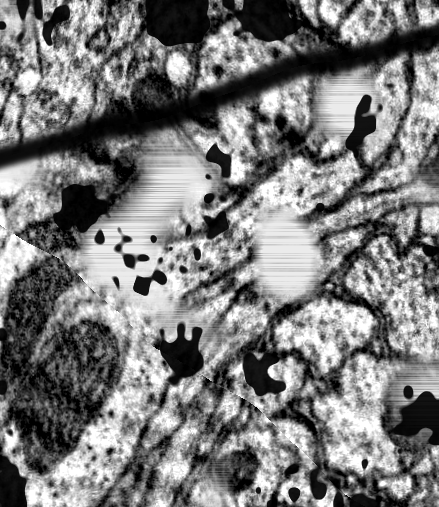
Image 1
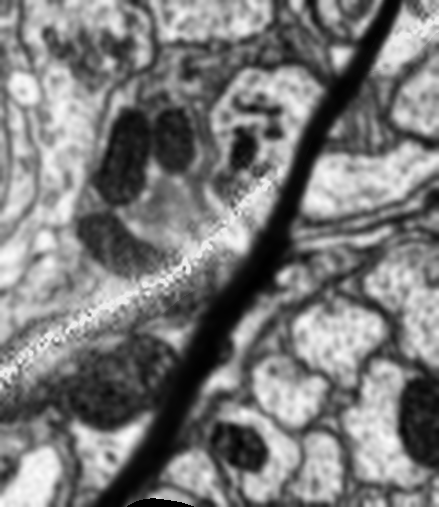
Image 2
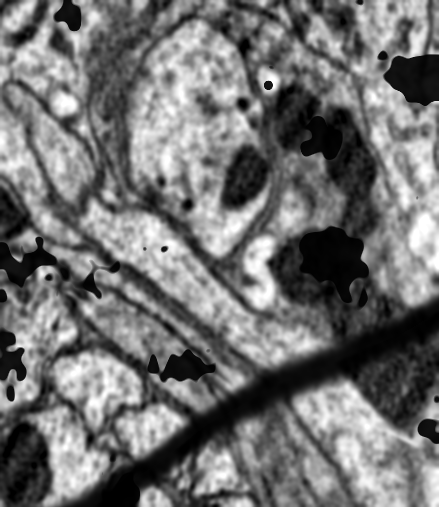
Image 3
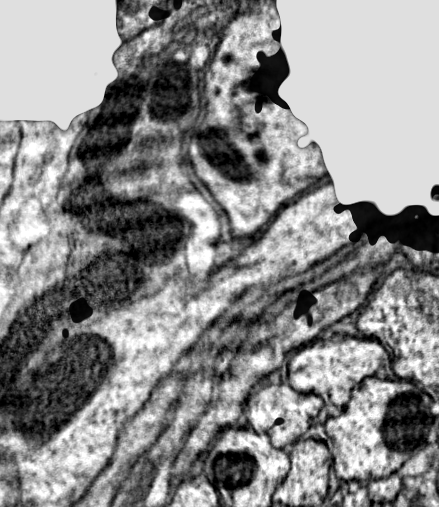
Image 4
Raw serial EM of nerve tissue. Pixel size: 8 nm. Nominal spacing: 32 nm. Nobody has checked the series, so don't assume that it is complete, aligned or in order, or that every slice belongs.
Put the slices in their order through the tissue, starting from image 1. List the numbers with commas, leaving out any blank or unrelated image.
1, 3, 4, 2

